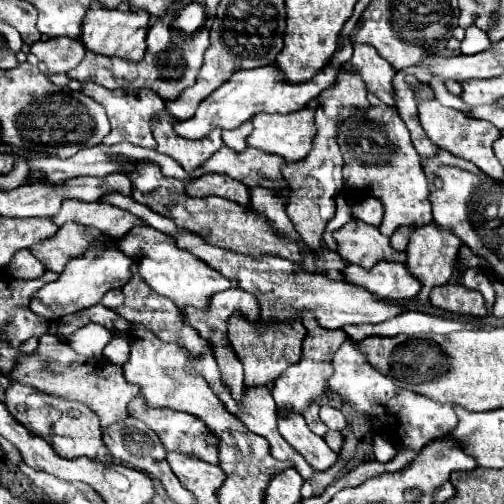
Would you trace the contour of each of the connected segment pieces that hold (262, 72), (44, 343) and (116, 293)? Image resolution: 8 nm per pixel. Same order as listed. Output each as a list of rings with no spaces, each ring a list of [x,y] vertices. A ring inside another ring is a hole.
[[[348,35],[348,45],[344,45],[344,49],[338,49],[338,53],[332,55],[330,63],[324,69],[320,69],[320,73],[316,73],[316,77],[312,77],[310,81],[300,83],[300,85],[286,83],[282,79],[282,73],[272,65],[260,67],[260,69],[236,71],[220,89],[216,89],[210,97],[206,97],[198,105],[194,117],[174,123],[174,131],[184,139],[194,141],[194,139],[204,139],[212,129],[236,129],[244,121],[248,121],[252,115],[258,115],[258,113],[292,113],[292,111],[298,111],[304,105],[308,105],[312,99],[316,99],[324,89],[332,87],[340,67],[350,57],[352,57],[352,41]]]
[[[42,335],[40,345],[32,355],[20,355],[12,377],[16,377],[24,385],[32,385],[50,395],[68,397],[86,403],[100,417],[102,429],[126,419],[128,417],[126,407],[140,391],[136,389],[136,385],[128,385],[124,381],[124,375],[120,373],[120,365],[114,365],[106,359],[80,357],[64,339],[56,335]],[[102,377],[108,377],[108,381]]]
[[[110,289],[110,291],[102,297],[100,303],[102,303],[104,307],[108,307],[108,309],[120,307],[120,289]]]

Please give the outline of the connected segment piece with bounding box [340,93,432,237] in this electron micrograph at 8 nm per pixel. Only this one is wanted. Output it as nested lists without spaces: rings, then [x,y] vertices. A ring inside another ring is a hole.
[[[368,95],[370,107],[346,121],[340,129],[340,149],[344,155],[344,175],[348,181],[356,179],[356,187],[372,187],[372,197],[380,199],[384,205],[384,221],[378,227],[386,237],[390,237],[398,227],[412,225],[424,227],[432,223],[430,209],[430,185],[422,167],[422,159],[416,153],[410,133],[394,107],[384,105],[378,97]]]

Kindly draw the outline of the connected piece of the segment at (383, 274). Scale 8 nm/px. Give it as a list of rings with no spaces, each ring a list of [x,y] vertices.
[[[380,261],[372,269],[360,269],[352,263],[344,265],[342,281],[360,285],[382,301],[412,299],[420,291],[420,283],[404,269],[402,263]]]

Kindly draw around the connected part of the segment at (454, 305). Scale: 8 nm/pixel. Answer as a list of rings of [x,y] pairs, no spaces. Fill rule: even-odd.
[[[448,283],[448,285],[442,285],[440,289],[432,289],[430,303],[436,309],[442,309],[448,313],[470,315],[470,317],[486,317],[488,315],[484,297],[476,291],[464,289],[458,283]]]

